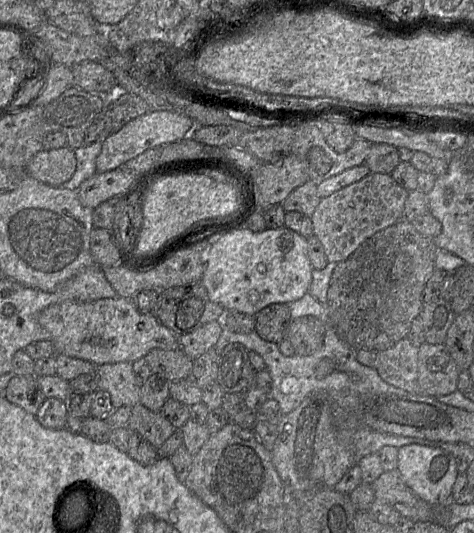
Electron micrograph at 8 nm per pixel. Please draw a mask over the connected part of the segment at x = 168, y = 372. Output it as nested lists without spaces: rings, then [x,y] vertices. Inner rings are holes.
[[[180,348],[174,350],[154,349],[145,358],[152,373],[169,382],[191,379],[193,360]]]

